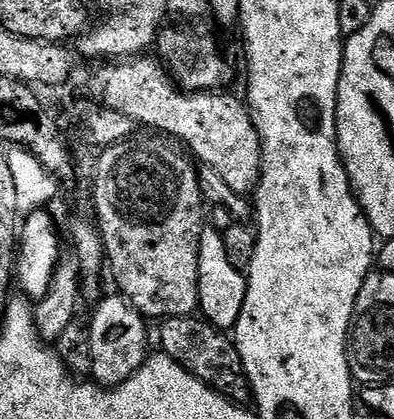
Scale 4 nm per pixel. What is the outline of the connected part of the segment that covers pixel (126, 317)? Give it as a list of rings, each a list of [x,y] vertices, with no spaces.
[[[113,293],[109,299],[101,298],[94,309],[96,313],[90,318],[90,357],[94,357],[91,378],[105,389],[119,387],[136,374],[149,358],[149,324],[119,293]]]

